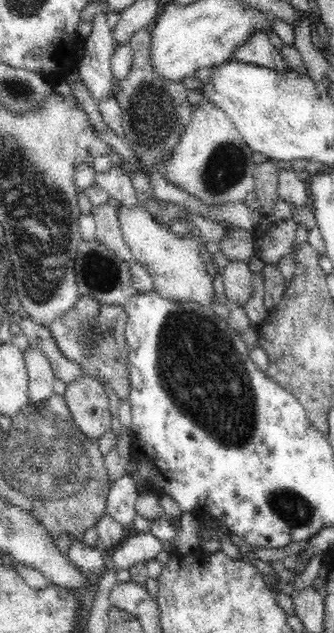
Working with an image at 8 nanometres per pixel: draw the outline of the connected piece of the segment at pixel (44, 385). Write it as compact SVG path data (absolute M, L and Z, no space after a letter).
M30 344L23 352L28 374L28 400L45 402L54 394L54 370L44 352Z

